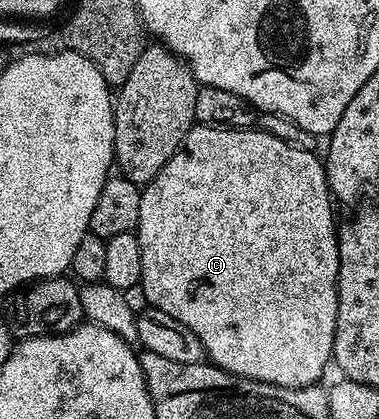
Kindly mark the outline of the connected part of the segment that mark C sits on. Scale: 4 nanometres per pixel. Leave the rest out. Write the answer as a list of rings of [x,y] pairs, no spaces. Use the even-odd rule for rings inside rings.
[[[196,123],[195,127],[189,130],[189,134],[185,134],[185,138],[179,149],[173,154],[173,158],[169,158],[169,162],[165,162],[165,166],[161,166],[159,173],[145,185],[145,190],[141,191],[141,218],[137,229],[139,245],[141,246],[141,278],[139,282],[145,290],[148,305],[157,310],[165,310],[165,314],[169,314],[169,318],[181,322],[181,326],[189,326],[189,330],[193,330],[193,334],[197,334],[197,338],[202,342],[206,359],[215,367],[223,368],[235,376],[244,376],[259,382],[269,382],[273,386],[310,388],[320,383],[319,379],[322,378],[327,364],[329,368],[332,363],[335,350],[335,327],[337,326],[337,302],[339,301],[339,234],[337,223],[335,224],[335,212],[331,209],[333,197],[330,188],[327,187],[327,170],[324,161],[320,157],[318,160],[317,157],[318,155],[315,152],[306,152],[289,142],[281,142],[281,138],[273,138],[273,134],[260,132],[258,127],[210,128],[204,124]]]

